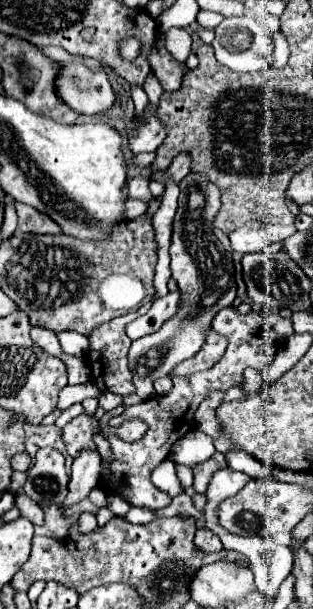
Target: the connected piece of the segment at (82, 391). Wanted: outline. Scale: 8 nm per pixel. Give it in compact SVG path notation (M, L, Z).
M85 383L85 385L73 385L73 387L67 385L63 389L63 399L59 399L59 405L57 407L63 411L63 409L75 405L75 403L81 403L87 397L99 397L97 389L93 389L89 383Z

